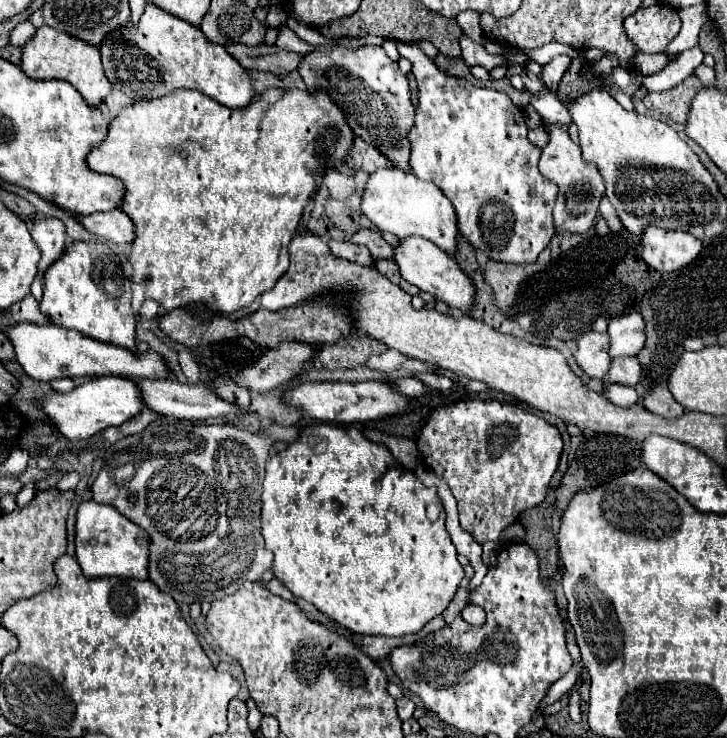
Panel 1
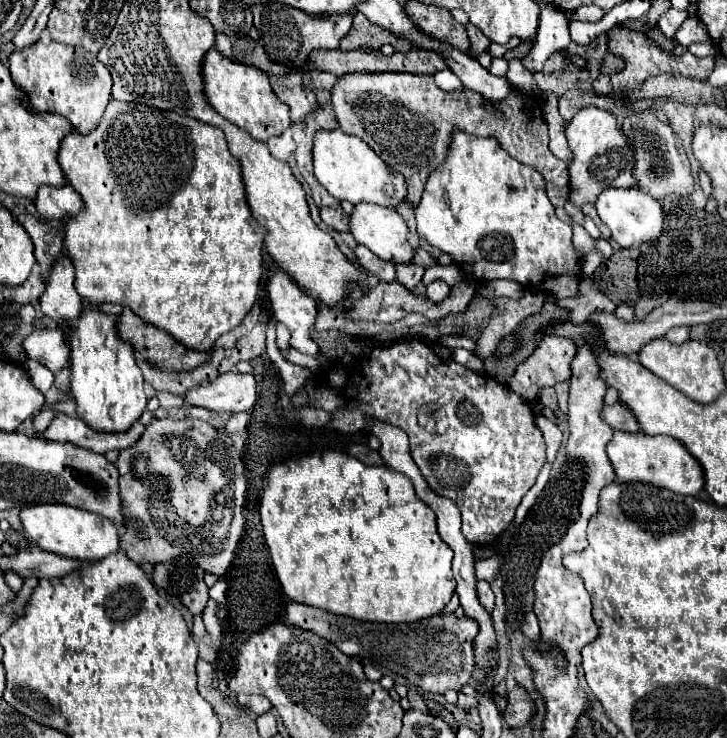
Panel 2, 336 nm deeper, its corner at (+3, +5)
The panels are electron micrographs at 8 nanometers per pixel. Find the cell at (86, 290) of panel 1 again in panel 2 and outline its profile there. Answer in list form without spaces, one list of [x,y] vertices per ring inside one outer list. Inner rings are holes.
[[[85,303],[83,313],[79,319],[73,321],[75,333],[71,335],[69,349],[71,349],[71,393],[77,403],[77,417],[91,427],[93,431],[103,431],[103,433],[121,433],[127,431],[135,421],[139,421],[141,413],[145,411],[147,397],[143,393],[143,375],[141,369],[135,363],[135,351],[131,343],[119,341],[115,335],[115,315],[103,313],[97,305]]]

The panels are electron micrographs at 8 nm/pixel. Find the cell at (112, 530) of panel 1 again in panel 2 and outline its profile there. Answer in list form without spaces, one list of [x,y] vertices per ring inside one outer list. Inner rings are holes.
[[[43,503],[33,507],[23,507],[19,513],[21,527],[29,541],[33,541],[43,551],[51,551],[55,555],[79,559],[79,561],[101,561],[109,553],[119,549],[119,535],[115,525],[95,513],[87,513],[77,507],[61,505],[61,503]]]

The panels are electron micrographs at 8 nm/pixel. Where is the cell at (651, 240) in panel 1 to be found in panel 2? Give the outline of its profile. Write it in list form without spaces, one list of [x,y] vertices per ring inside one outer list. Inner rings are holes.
[[[627,187],[627,189],[603,189],[595,201],[595,209],[599,219],[611,229],[613,239],[621,247],[633,247],[641,243],[651,243],[657,241],[663,229],[663,211],[661,203],[655,201],[651,195],[643,193],[637,187]]]

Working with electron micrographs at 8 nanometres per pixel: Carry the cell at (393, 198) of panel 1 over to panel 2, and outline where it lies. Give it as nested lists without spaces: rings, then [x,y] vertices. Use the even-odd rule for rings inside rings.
[[[339,127],[333,131],[321,129],[313,139],[313,167],[317,181],[339,201],[347,199],[351,203],[377,203],[383,207],[395,207],[403,201],[407,193],[405,179],[391,171],[377,153],[359,137],[343,133]]]

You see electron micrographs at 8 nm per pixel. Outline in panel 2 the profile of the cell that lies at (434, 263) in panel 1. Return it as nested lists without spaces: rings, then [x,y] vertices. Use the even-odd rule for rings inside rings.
[[[353,205],[353,211],[349,215],[349,231],[359,245],[365,245],[381,259],[409,263],[413,257],[413,249],[407,243],[407,225],[395,209],[387,209],[381,205]]]

